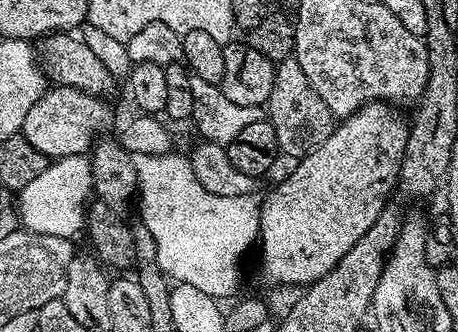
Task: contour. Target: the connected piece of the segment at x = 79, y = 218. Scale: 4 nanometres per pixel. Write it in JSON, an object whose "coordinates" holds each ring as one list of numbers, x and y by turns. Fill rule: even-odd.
{"coordinates":[[88,155,56,157,27,186,19,189,19,220,40,236,73,238,87,224,87,201,93,192,93,165]]}

